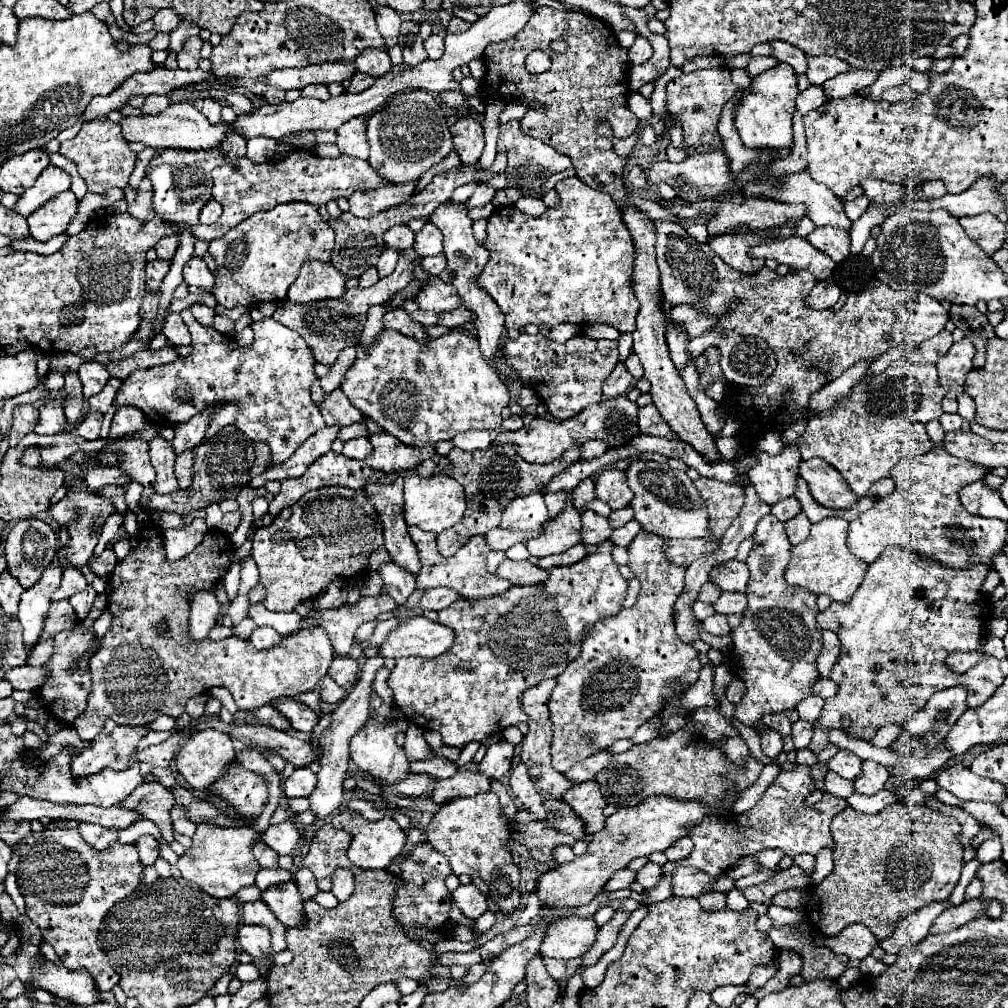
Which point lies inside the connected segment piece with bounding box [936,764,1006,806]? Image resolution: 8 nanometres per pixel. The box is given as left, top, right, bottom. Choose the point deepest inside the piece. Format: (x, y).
(957, 779)

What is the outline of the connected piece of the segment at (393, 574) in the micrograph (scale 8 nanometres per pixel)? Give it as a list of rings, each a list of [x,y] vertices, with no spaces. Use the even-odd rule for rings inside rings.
[[[394,562],[382,564],[380,572],[378,572],[384,580],[384,590],[386,594],[390,594],[394,598],[394,602],[398,602],[400,606],[406,604],[408,596],[416,590],[416,576],[408,574],[404,568],[396,566]]]

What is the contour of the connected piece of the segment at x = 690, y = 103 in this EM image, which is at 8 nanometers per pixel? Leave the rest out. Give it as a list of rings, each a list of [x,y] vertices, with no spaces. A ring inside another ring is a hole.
[[[728,68],[696,70],[690,74],[682,74],[680,78],[674,78],[668,82],[666,108],[668,108],[668,112],[672,112],[680,118],[682,128],[684,128],[684,140],[688,146],[700,146],[700,144],[710,146],[710,148],[722,146],[716,126],[718,126],[718,118],[720,118],[724,104],[732,98],[734,92],[736,92],[736,86],[730,80]]]

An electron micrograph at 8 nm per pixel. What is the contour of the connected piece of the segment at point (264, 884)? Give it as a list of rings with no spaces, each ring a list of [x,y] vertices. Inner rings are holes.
[[[260,868],[258,874],[256,874],[254,886],[260,888],[260,890],[266,890],[268,886],[274,886],[274,884],[280,884],[280,882],[288,882],[290,878],[292,878],[292,874],[283,868],[272,868],[272,870]]]

